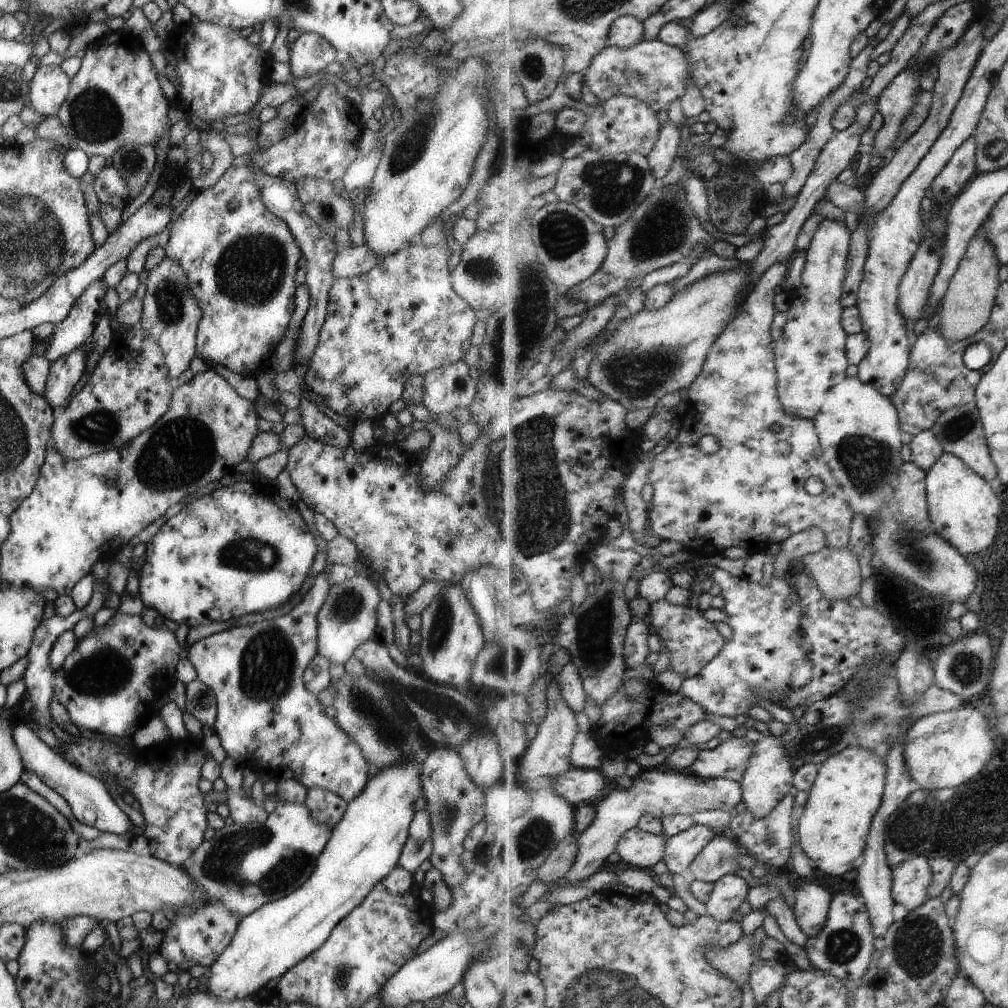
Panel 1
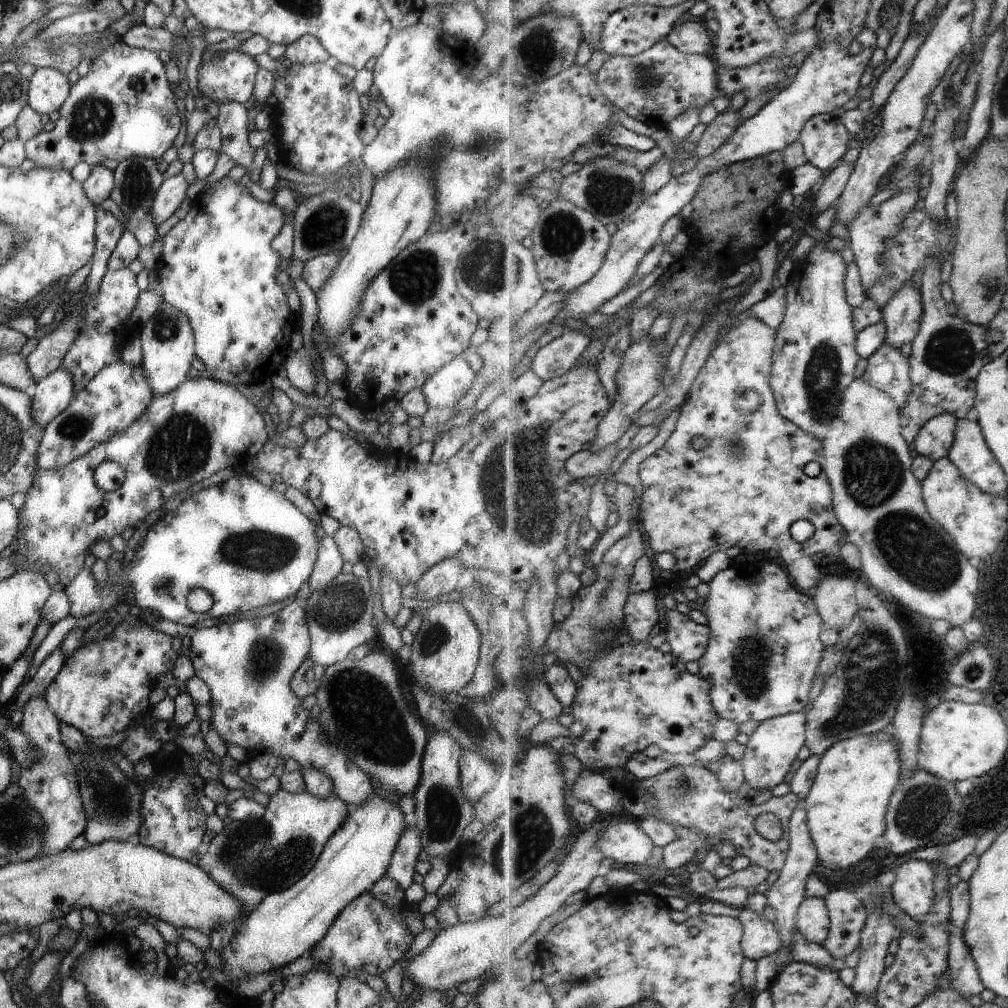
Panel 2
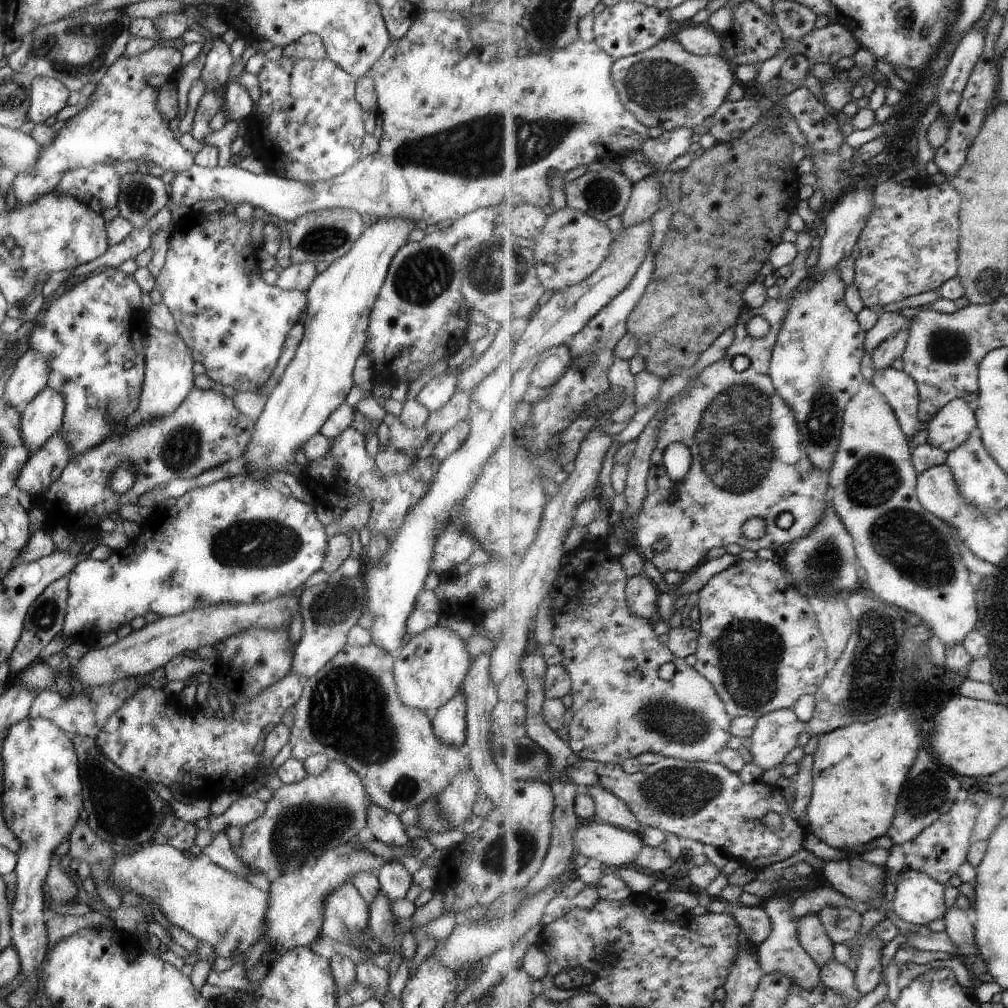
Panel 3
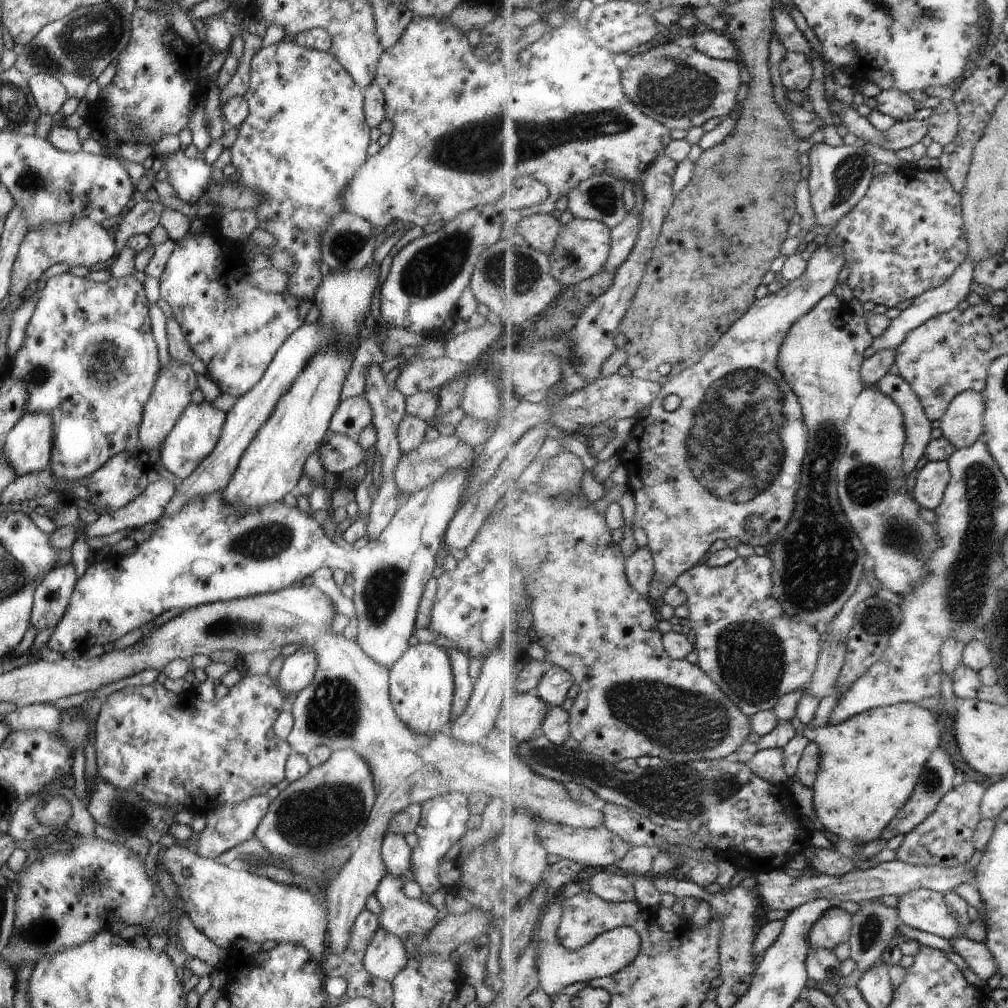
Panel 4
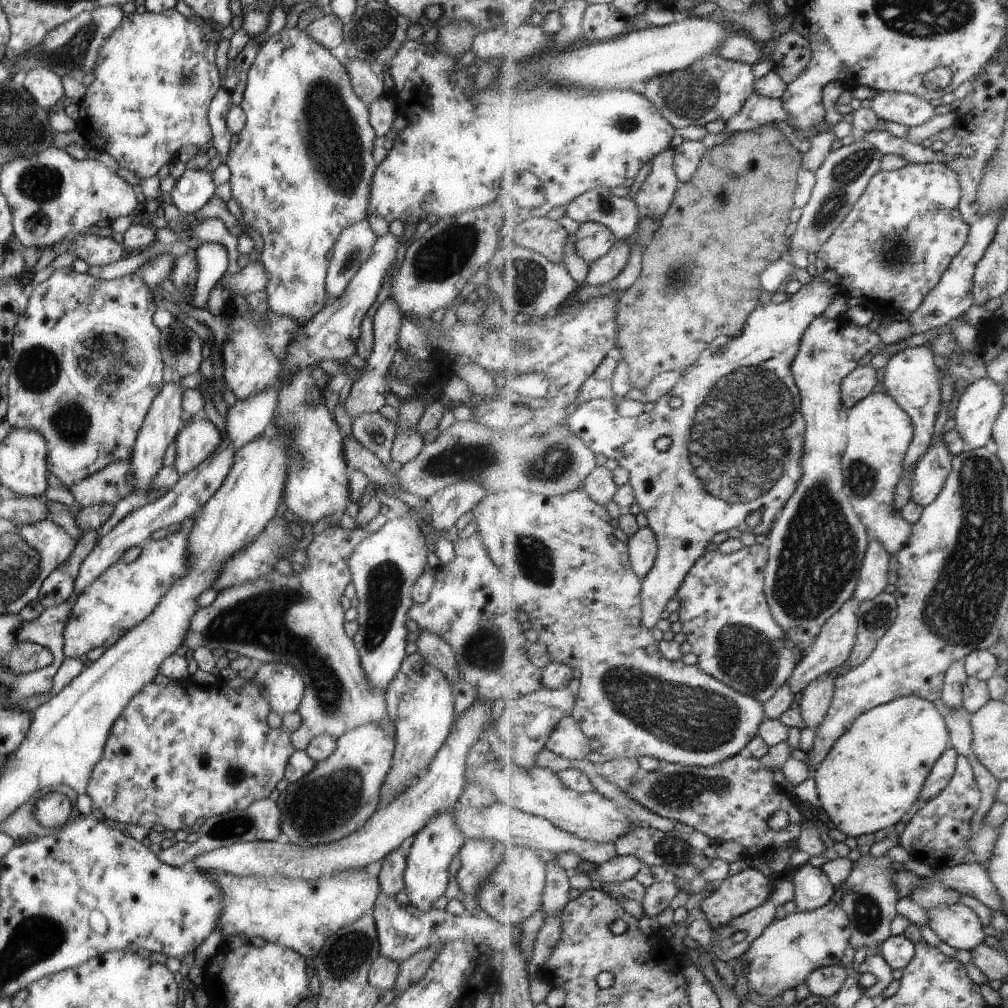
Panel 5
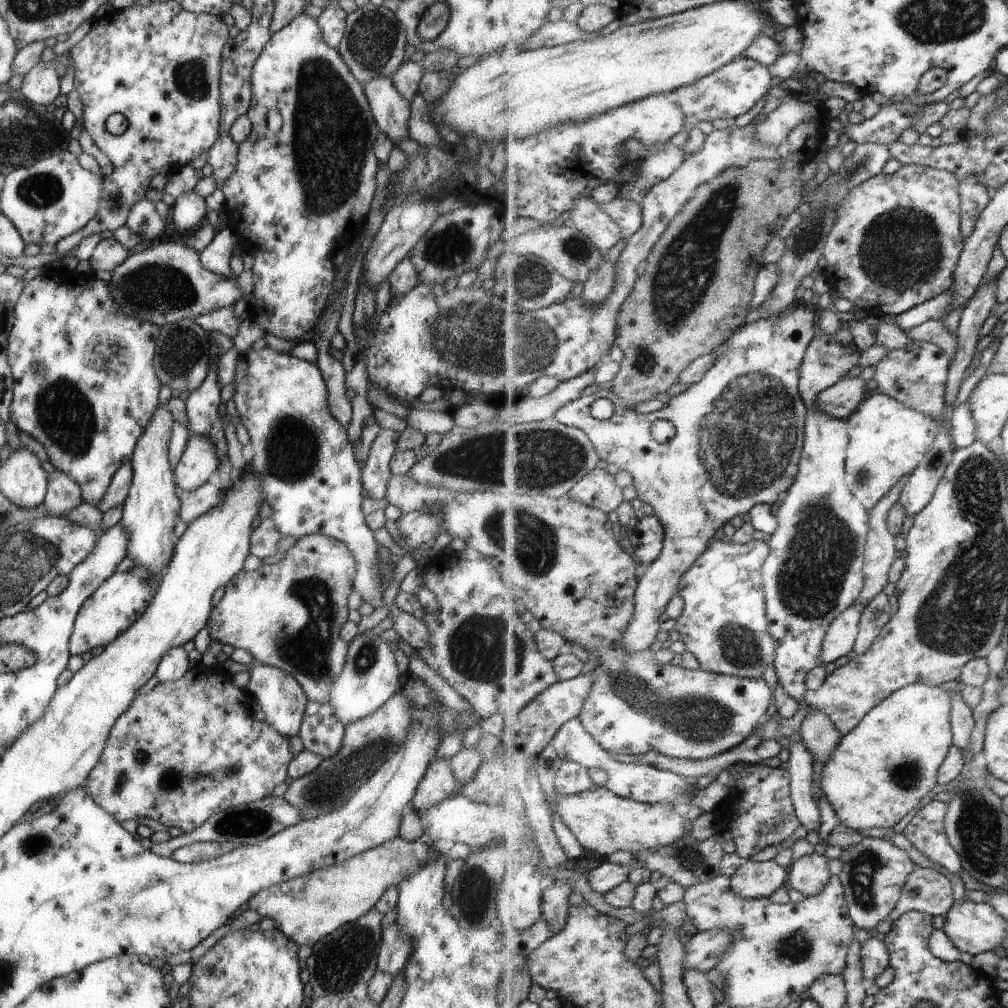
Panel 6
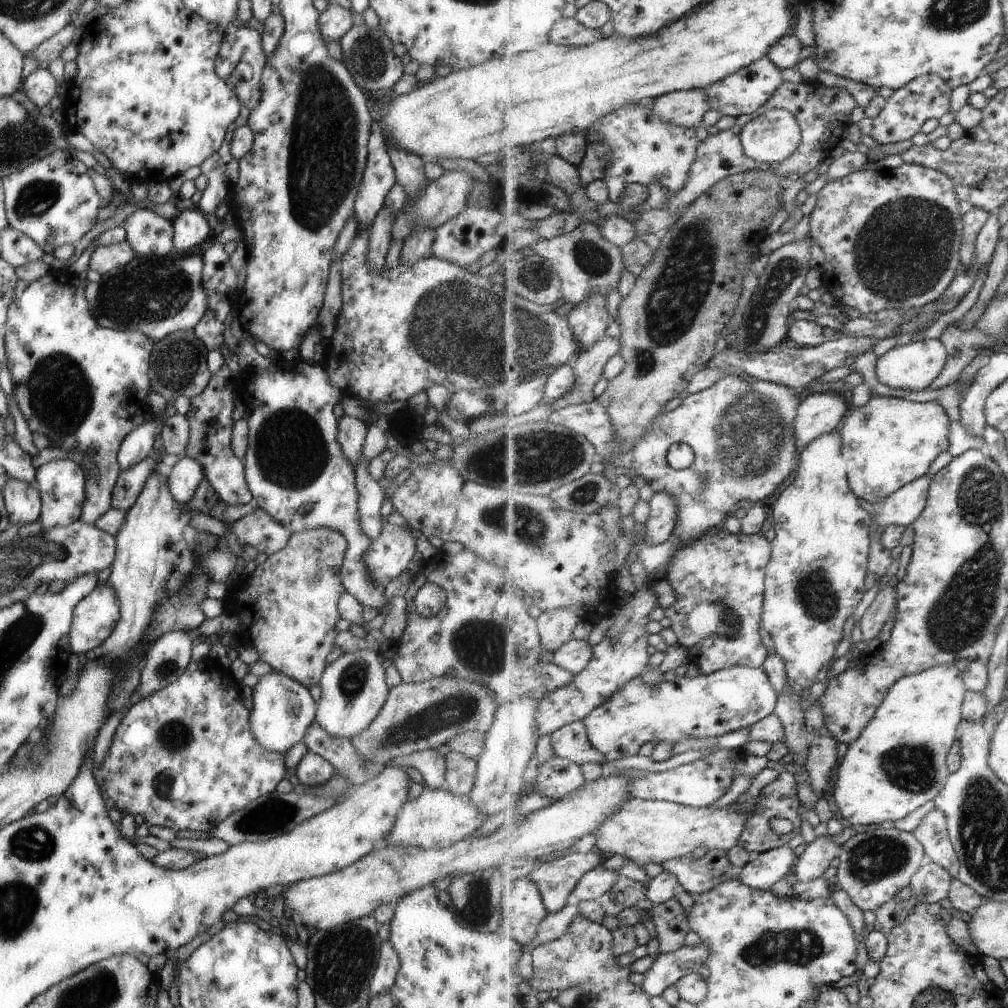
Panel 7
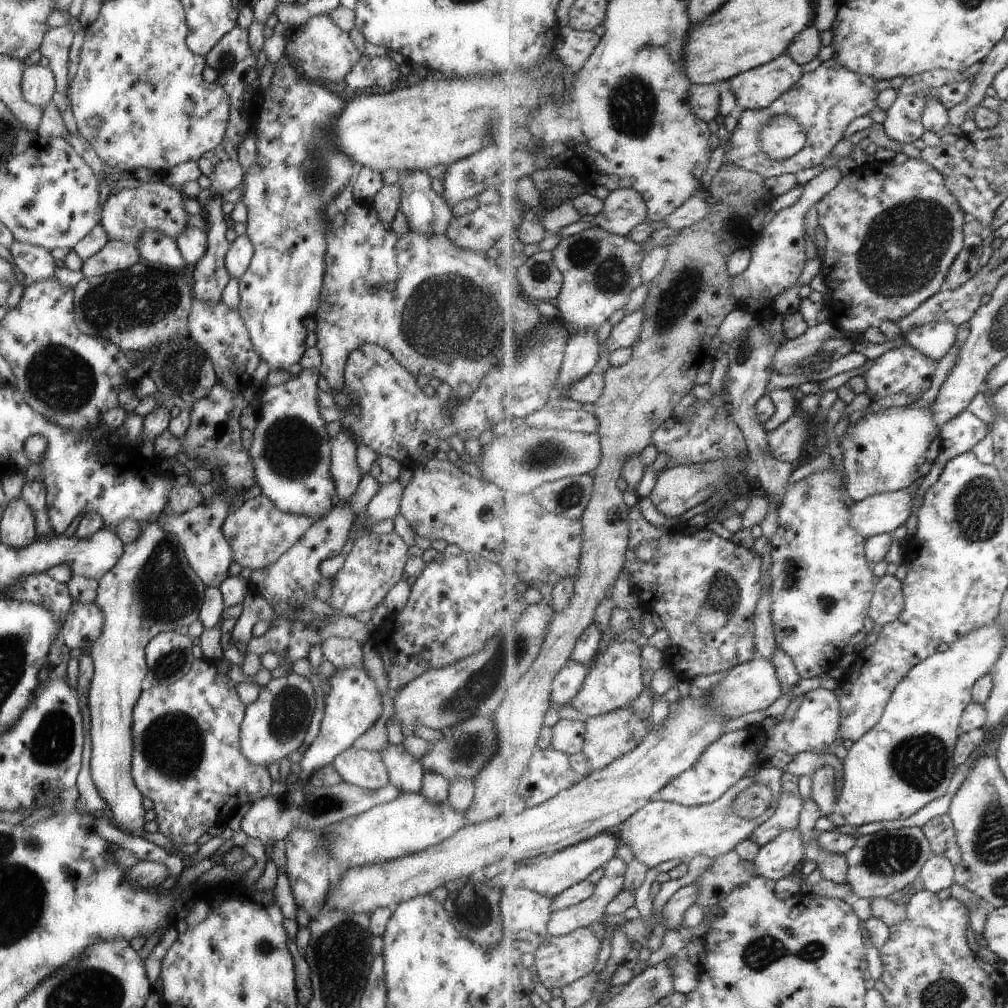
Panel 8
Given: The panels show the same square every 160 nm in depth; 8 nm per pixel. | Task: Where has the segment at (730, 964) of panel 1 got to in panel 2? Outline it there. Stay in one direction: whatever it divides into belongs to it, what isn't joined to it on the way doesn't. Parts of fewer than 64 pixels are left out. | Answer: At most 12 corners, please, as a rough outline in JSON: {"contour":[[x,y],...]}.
{"contour":[[742,909],[743,953],[753,961],[781,949],[774,922]]}

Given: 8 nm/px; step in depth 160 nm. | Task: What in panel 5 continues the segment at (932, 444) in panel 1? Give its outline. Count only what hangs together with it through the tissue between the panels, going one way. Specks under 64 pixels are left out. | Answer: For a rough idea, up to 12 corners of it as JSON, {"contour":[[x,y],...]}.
{"contour":[[987,376],[953,405],[968,449],[994,440],[1007,392]]}

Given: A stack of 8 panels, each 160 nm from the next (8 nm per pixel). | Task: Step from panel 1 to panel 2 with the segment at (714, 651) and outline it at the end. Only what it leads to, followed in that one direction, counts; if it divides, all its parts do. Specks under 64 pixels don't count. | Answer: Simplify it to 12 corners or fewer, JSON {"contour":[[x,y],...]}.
{"contour":[[663,610],[671,654],[699,663],[711,628],[676,610]]}

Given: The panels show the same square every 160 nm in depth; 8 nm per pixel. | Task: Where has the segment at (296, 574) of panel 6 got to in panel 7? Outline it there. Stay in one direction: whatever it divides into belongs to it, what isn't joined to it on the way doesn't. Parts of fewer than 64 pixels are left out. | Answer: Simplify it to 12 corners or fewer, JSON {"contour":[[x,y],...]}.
{"contour":[[293,533],[226,584],[223,614],[305,688],[334,647],[347,541]]}

